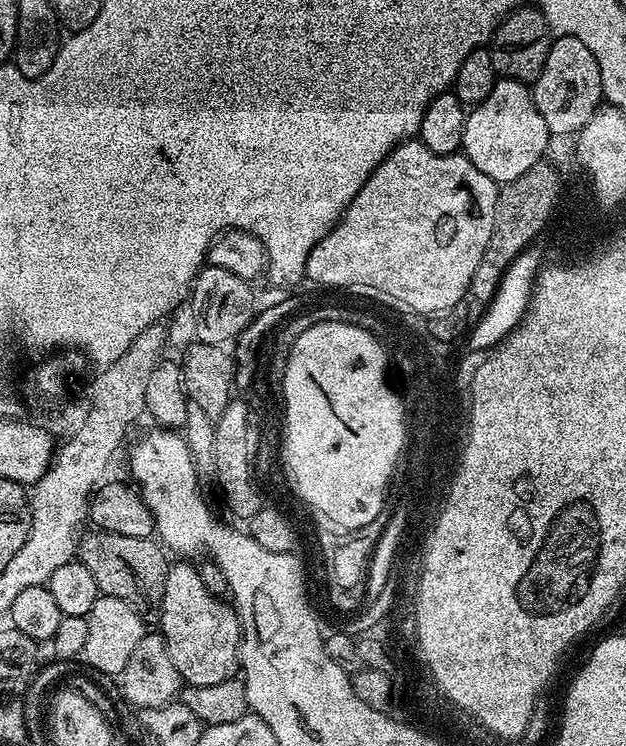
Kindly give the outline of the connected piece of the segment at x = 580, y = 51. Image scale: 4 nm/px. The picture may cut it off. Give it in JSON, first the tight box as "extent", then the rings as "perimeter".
{"extent":[530,36,602,137],"perimeter":[[[576,36],[555,37],[546,54],[546,62],[530,91],[538,114],[546,118],[546,126],[553,137],[571,137],[579,133],[602,104],[600,67],[594,54],[586,50],[586,42],[578,42]]]}

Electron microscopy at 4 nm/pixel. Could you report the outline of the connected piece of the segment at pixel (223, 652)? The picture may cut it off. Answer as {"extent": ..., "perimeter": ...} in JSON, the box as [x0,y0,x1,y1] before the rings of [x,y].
{"extent":[159,562,242,686],"perimeter":[[[176,562],[169,567],[166,590],[160,612],[159,631],[178,666],[181,681],[188,686],[214,686],[214,682],[233,679],[240,664],[242,633],[240,618],[231,603],[206,590],[197,569],[188,562]]]}

